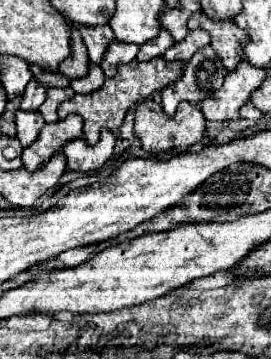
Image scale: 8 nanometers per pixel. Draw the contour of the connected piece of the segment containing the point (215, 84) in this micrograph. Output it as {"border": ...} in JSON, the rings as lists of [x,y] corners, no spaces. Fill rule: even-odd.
{"border":[[[207,45],[205,49],[199,49],[183,69],[183,75],[179,81],[169,83],[161,89],[161,105],[167,115],[173,115],[177,105],[181,101],[199,103],[207,93],[213,93],[223,85],[223,77],[227,75],[227,69],[219,61],[217,53]]]}

